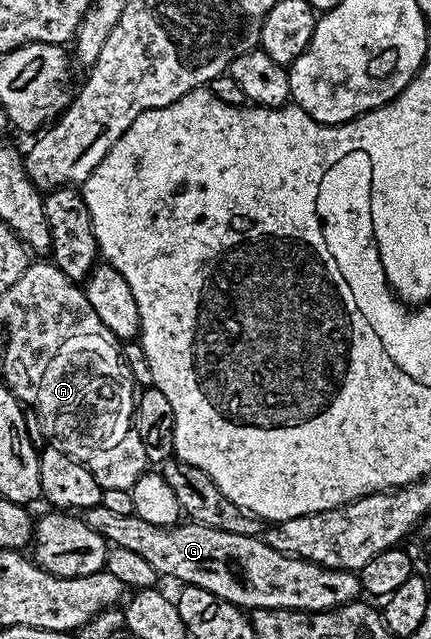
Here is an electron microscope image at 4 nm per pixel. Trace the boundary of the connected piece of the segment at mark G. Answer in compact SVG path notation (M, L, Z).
M103 504L94 509L86 509L83 519L99 535L103 535L110 546L135 551L142 559L147 559L151 567L162 578L174 577L181 581L182 586L194 585L203 587L203 591L211 591L211 595L219 595L232 605L240 609L252 611L255 609L290 609L300 613L327 613L335 609L342 609L344 605L352 605L362 596L360 576L348 569L325 569L310 561L298 557L289 557L285 553L275 551L268 540L260 536L248 537L247 535L231 535L231 531L219 531L215 527L198 525L196 523L179 523L174 527L152 525L136 515L115 515Z

